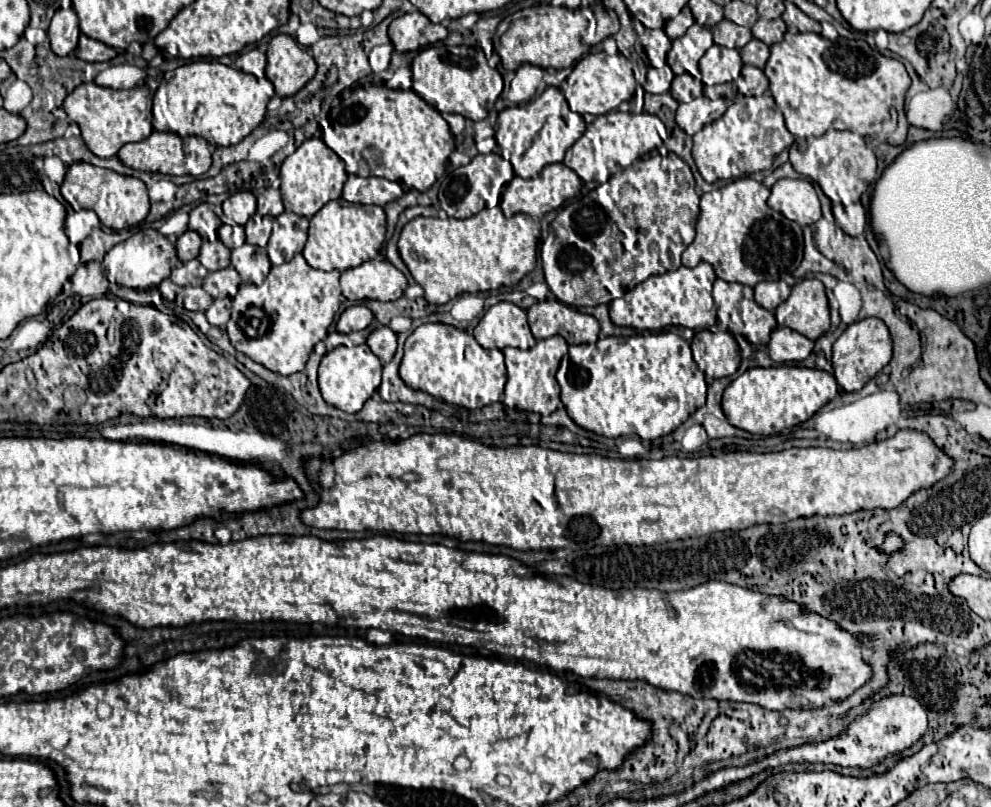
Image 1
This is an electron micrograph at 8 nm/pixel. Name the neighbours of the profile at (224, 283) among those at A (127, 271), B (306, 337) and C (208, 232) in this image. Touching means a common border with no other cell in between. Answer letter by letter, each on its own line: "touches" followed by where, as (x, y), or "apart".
A: apart
B: touches (236, 292)
C: apart

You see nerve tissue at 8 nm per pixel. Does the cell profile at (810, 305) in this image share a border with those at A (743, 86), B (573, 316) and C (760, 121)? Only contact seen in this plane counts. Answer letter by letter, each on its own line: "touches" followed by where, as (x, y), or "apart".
A: apart
B: apart
C: apart

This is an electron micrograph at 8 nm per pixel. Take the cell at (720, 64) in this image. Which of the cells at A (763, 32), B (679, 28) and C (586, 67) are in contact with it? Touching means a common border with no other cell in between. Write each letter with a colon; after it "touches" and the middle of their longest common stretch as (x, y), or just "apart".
A: apart
B: apart
C: apart

